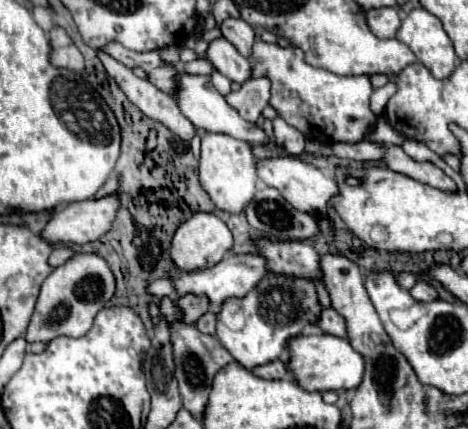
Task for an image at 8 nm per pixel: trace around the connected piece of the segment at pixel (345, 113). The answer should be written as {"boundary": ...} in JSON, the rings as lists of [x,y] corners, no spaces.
{"boundary":[[[259,38],[255,40],[253,60],[253,76],[267,74],[273,82],[271,86],[271,106],[279,110],[279,116],[287,120],[293,128],[301,130],[305,136],[321,140],[325,126],[327,142],[361,142],[367,134],[367,126],[377,120],[367,106],[373,88],[369,76],[337,76],[323,68],[313,68],[303,60],[303,52],[299,48],[287,46],[279,48],[277,44],[265,44]]]}

